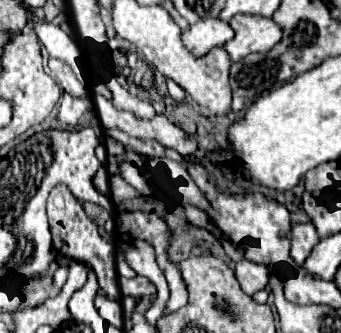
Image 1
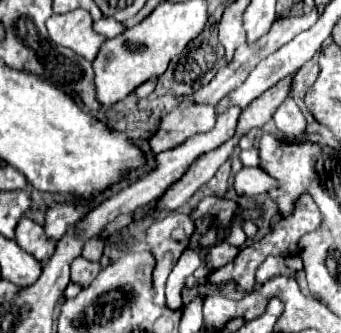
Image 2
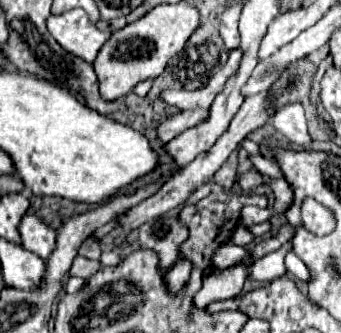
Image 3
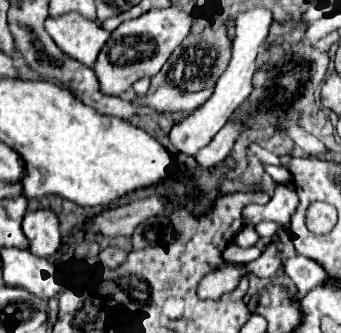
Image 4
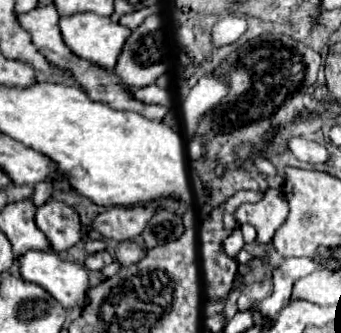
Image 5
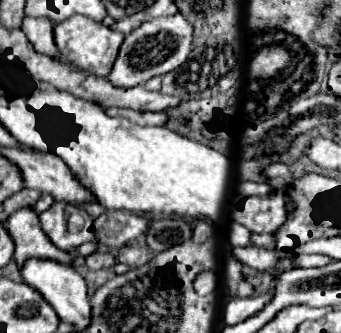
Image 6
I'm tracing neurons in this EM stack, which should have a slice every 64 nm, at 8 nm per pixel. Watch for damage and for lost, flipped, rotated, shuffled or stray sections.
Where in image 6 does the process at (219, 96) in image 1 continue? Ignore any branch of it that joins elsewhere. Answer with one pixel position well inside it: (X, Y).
(158, 48)

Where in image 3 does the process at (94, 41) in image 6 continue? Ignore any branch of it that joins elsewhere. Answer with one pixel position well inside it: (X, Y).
(74, 32)

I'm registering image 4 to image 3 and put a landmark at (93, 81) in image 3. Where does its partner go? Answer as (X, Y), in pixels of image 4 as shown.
(93, 81)

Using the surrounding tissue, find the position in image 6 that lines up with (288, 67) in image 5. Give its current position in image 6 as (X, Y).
(289, 64)

